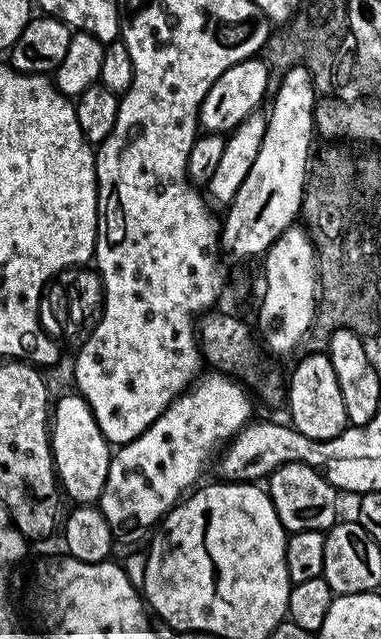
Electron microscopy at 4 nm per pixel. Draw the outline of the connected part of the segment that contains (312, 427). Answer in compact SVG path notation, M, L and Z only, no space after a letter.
M325 352L310 353L307 357L300 358L290 377L288 373L288 405L289 401L289 424L293 425L296 431L300 431L300 435L308 435L308 439L336 439L336 435L348 428L344 398L340 396L340 383Z

